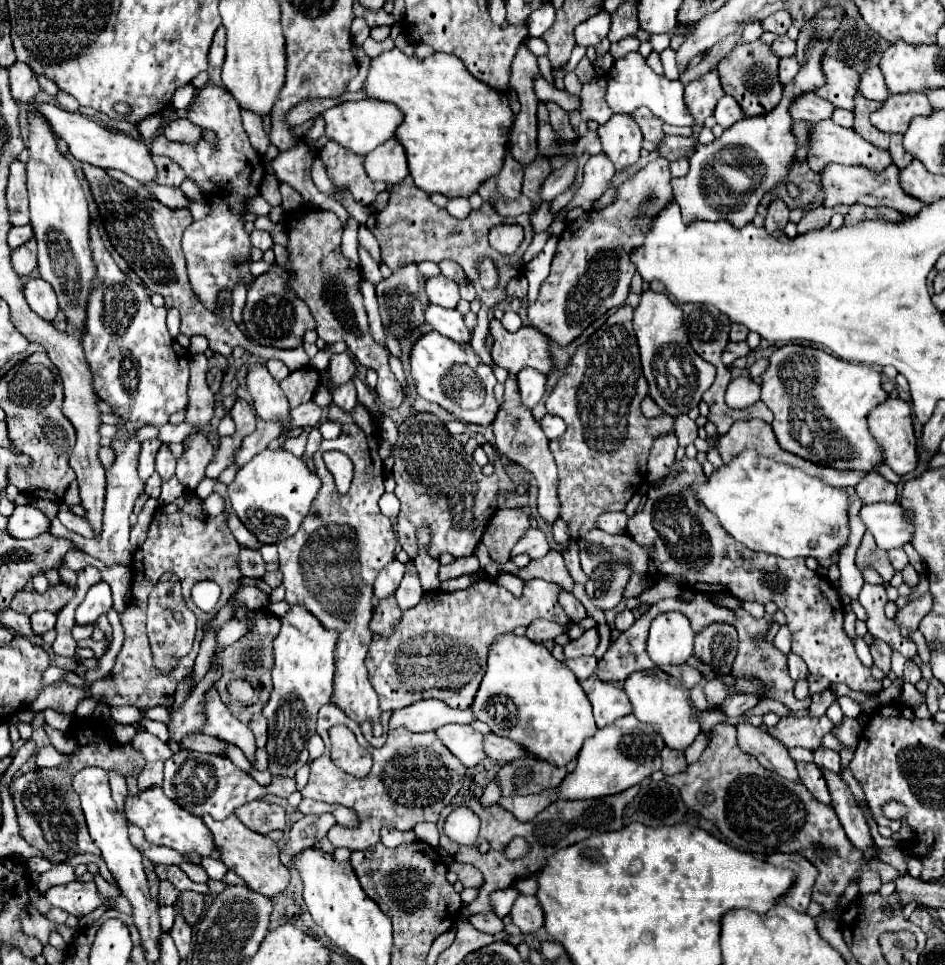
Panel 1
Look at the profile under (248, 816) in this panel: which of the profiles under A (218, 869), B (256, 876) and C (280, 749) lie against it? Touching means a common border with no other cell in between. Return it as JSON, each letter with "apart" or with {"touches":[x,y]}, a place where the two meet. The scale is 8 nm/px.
{"A":"apart","B":{"touches":[247,826]},"C":"apart"}

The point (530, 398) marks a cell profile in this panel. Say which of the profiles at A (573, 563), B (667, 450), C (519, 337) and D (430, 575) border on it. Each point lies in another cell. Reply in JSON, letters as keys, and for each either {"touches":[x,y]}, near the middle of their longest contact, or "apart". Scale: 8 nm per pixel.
{"A":"apart","B":"apart","C":{"touches":[531,367]},"D":"apart"}

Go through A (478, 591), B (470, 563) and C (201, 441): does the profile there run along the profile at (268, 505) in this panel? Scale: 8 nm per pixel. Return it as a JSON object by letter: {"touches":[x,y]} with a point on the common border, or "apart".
{"A":"apart","B":"apart","C":"apart"}

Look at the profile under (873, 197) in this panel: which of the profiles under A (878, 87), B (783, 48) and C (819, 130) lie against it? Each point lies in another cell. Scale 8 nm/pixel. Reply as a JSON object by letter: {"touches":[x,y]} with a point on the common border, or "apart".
{"A":"apart","B":"apart","C":{"touches":[854,164]}}

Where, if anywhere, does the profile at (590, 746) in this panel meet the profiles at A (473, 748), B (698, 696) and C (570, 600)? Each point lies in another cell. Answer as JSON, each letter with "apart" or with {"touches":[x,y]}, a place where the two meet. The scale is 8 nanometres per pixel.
{"A":"apart","B":"apart","C":"apart"}

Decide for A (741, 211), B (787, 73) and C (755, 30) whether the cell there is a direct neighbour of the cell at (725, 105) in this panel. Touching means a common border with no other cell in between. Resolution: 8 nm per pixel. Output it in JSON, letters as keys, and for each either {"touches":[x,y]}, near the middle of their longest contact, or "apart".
{"A":{"touches":[735,122]},"B":"apart","C":"apart"}

